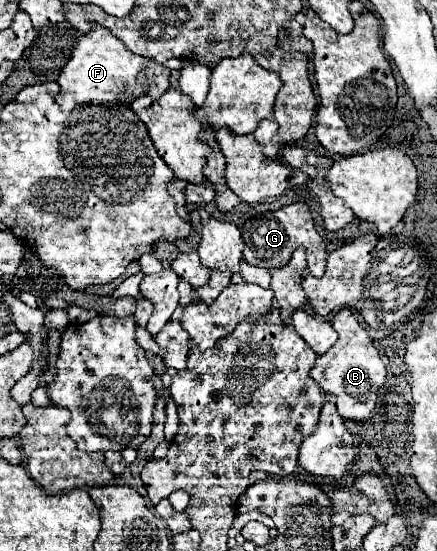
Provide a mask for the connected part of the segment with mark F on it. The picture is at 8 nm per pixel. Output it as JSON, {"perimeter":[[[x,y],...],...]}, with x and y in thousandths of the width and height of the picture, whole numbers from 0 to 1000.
{"perimeter":[[[208,44],[208,54],[181,69],[130,142],[135,171],[126,174],[126,185],[149,203],[162,203],[172,192],[204,189],[300,189],[309,178],[332,171],[364,178],[387,160],[387,134],[391,127],[373,116],[295,94],[245,51]]]}

